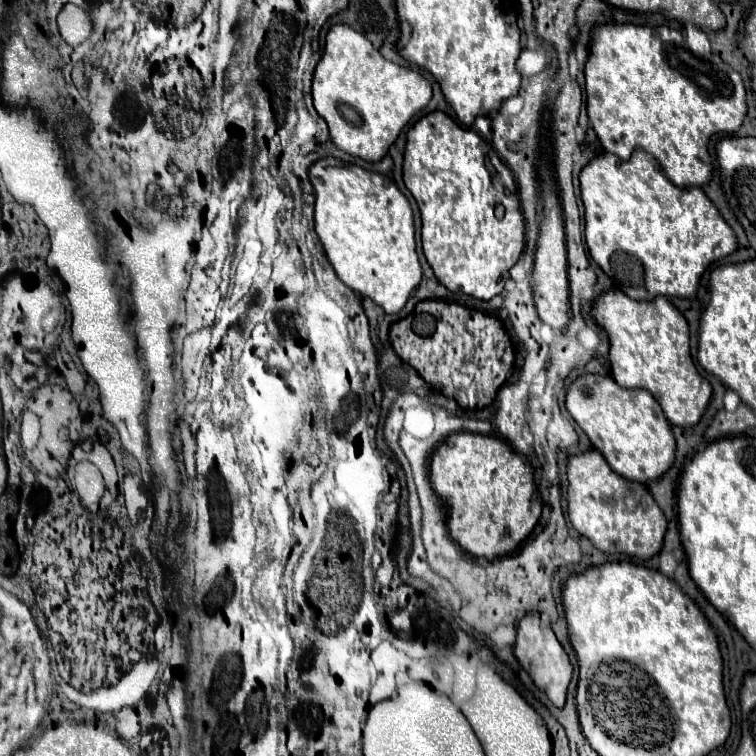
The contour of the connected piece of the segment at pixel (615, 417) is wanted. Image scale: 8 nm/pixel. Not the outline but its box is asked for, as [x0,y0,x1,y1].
[566,374,676,484]

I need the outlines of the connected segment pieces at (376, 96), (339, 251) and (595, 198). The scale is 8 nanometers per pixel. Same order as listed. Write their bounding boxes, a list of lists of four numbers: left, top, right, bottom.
[[312,24,432,162],[308,158,422,314],[580,150,736,300]]

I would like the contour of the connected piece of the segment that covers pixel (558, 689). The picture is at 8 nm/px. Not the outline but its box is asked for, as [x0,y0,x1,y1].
[514,614,572,708]

